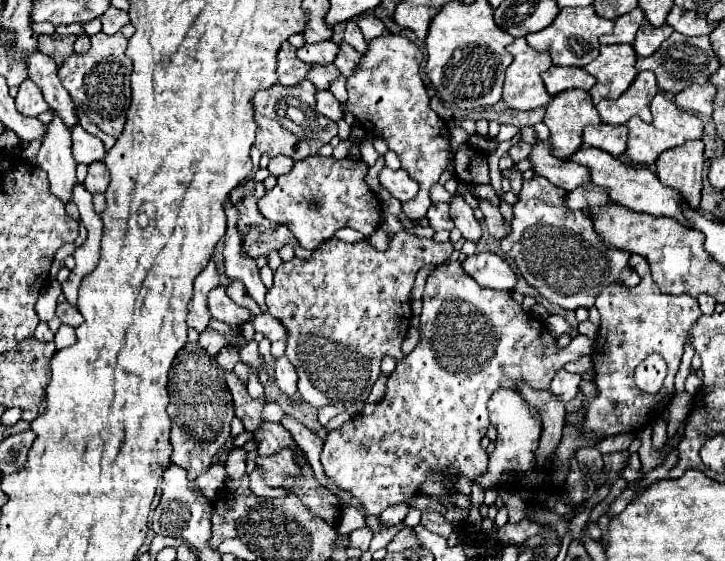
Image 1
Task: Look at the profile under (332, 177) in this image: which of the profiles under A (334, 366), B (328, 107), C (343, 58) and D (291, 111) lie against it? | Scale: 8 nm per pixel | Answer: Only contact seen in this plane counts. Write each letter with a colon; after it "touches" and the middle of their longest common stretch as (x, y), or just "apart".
A: touches (321, 243)
B: apart
C: apart
D: touches (306, 157)

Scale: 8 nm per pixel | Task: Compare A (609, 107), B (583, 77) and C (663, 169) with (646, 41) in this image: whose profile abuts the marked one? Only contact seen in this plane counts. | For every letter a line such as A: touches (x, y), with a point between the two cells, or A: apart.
A: apart
B: apart
C: apart

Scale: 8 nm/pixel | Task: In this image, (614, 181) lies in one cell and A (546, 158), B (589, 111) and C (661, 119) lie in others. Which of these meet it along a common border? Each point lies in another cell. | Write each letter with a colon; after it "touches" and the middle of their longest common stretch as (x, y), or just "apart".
A: touches (583, 166)
B: touches (576, 151)
C: touches (640, 164)

